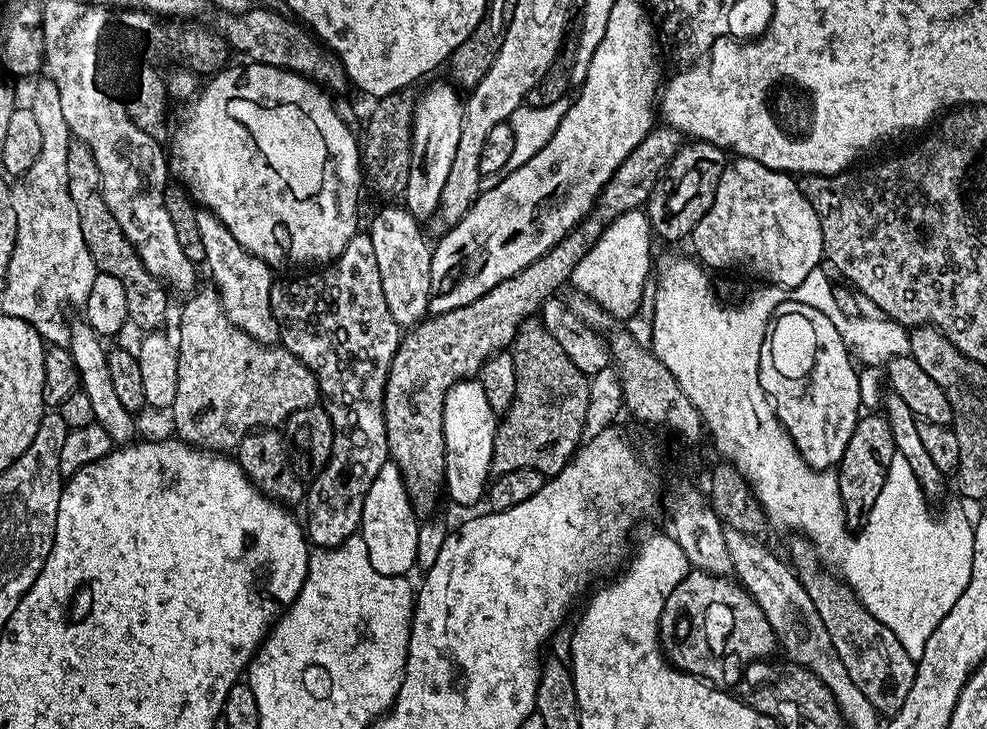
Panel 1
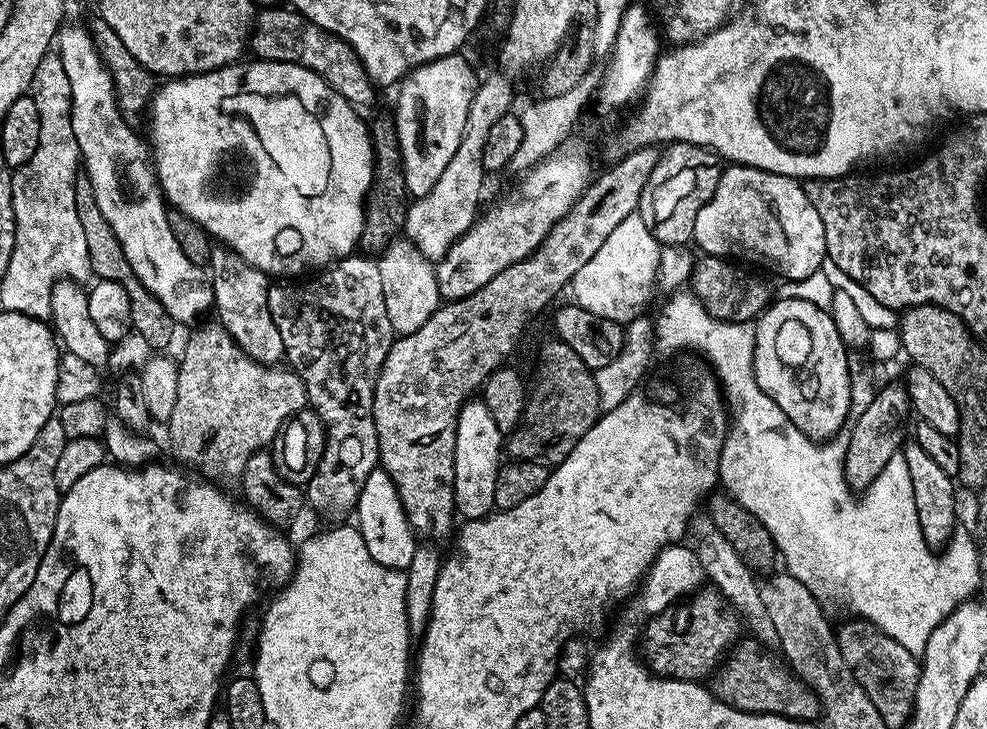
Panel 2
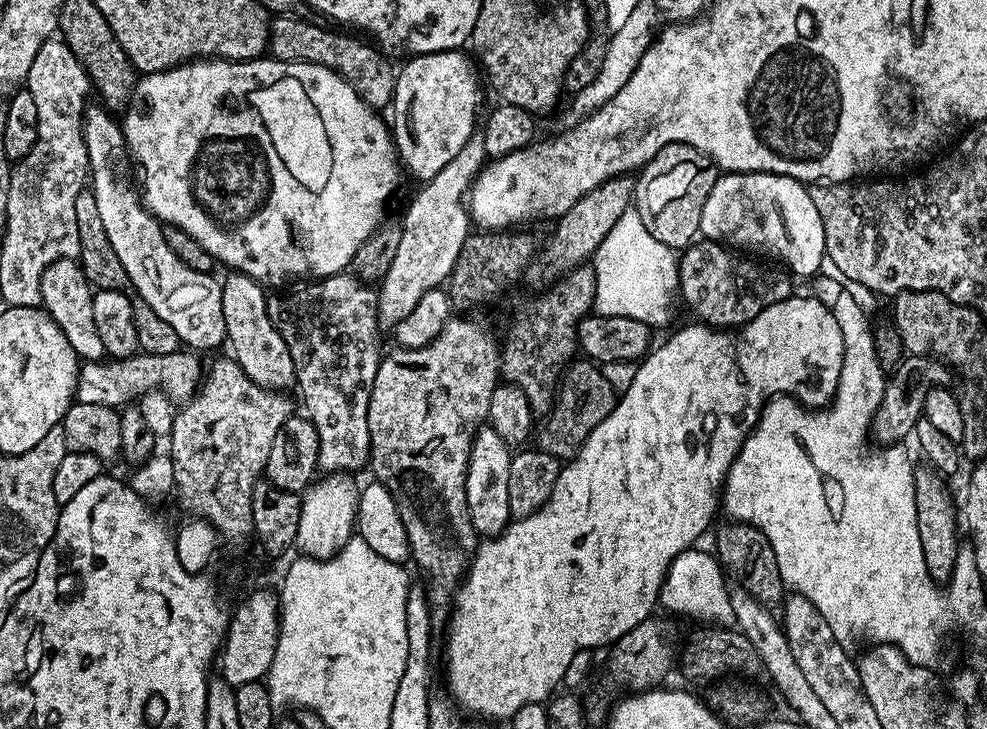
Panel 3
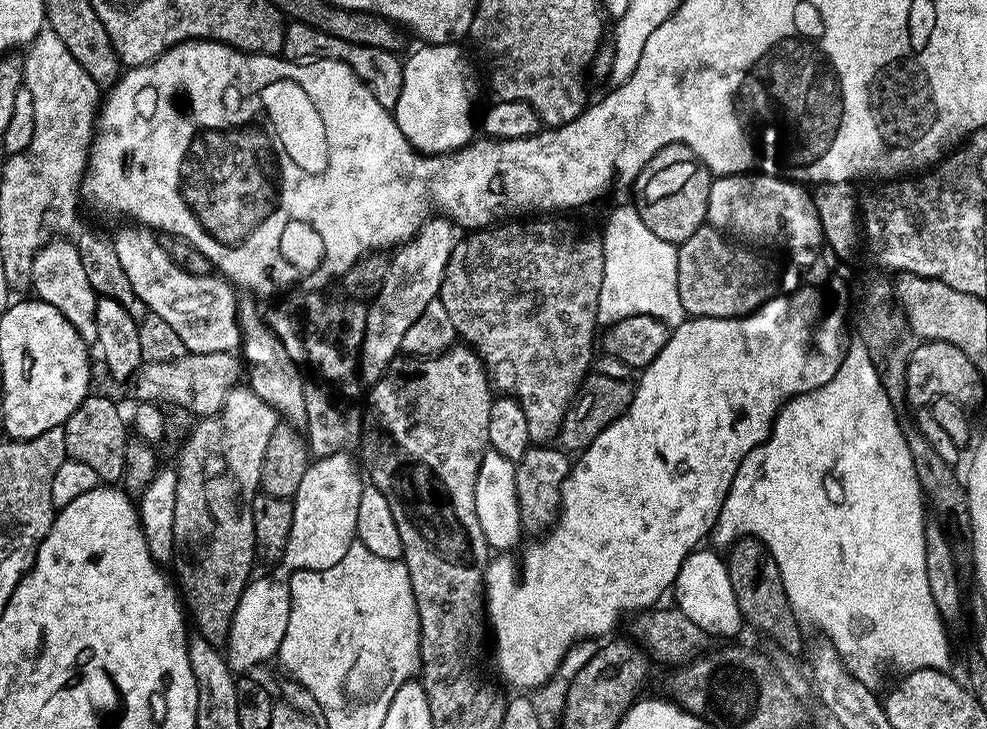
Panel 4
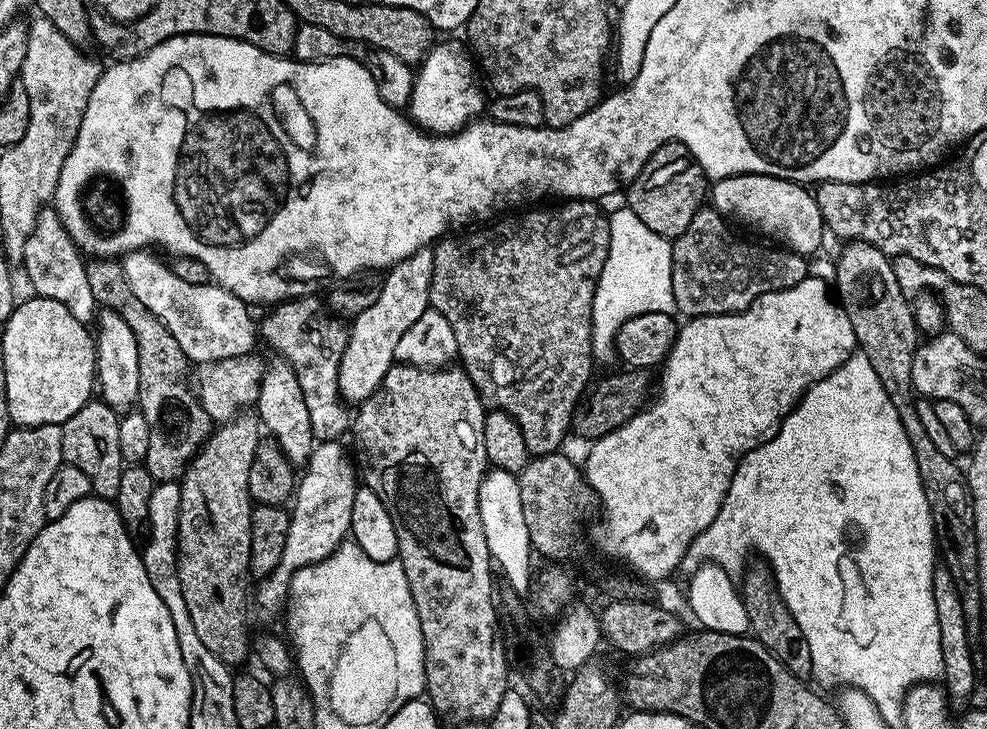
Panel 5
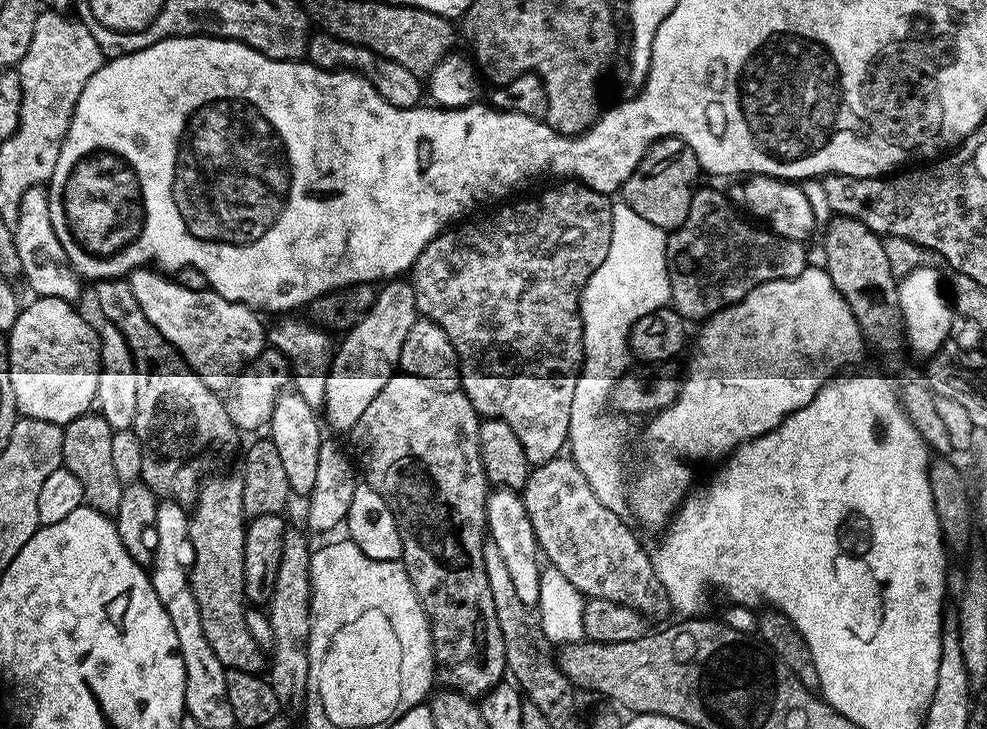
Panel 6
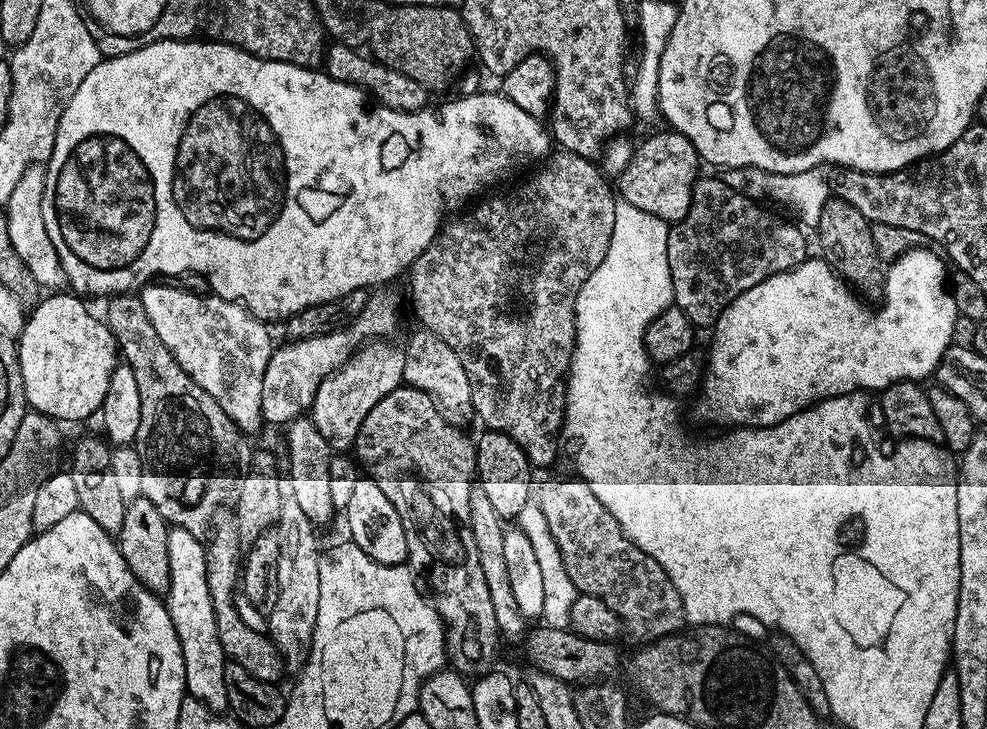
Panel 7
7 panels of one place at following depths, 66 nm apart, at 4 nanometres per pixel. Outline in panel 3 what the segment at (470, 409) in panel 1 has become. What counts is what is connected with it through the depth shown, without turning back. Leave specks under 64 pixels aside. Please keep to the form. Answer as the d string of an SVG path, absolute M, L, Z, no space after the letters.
M487 426L472 437L472 449L466 470L466 506L477 533L485 537L496 536L510 523L510 462L513 453L508 444Z

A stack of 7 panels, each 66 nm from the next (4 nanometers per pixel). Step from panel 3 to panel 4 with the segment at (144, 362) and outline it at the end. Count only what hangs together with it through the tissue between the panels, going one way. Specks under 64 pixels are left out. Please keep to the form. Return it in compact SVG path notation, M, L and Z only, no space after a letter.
M188 352L180 360L170 362L145 363L134 377L136 383L136 400L140 402L163 402L169 400L188 412L193 412L193 417L203 418L214 416L224 406L224 400L231 388L237 387L242 380L242 360L236 352L219 352L218 354L198 354Z

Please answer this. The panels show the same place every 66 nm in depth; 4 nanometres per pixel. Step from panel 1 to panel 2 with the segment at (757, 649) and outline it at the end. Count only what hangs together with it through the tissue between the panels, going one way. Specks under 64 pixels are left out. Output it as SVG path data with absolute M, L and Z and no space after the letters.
M697 591L691 598L667 608L665 612L655 613L649 619L652 621L642 628L638 648L644 663L655 676L666 680L703 681L715 673L729 649L741 639L742 621L736 609L721 592L704 591Z

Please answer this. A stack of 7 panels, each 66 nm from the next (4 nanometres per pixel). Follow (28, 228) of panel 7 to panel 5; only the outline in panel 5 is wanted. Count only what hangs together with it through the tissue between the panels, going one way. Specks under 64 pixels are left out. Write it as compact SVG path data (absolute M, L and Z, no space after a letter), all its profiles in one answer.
M55 207L41 208L34 230L30 238L26 238L22 271L28 275L33 288L31 291L35 295L54 298L54 302L62 302L62 306L66 306L66 310L70 310L70 314L74 314L78 322L86 325L93 323L98 305L90 290L90 282L86 279L86 260L62 226Z

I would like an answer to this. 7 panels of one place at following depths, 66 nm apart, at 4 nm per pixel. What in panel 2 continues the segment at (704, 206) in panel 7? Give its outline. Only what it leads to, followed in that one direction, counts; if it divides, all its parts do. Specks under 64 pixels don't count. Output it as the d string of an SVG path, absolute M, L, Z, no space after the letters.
M701 255L695 261L690 277L690 291L702 302L702 306L716 320L731 324L747 324L755 321L760 313L773 303L774 295L760 276L739 268L739 263L722 256Z

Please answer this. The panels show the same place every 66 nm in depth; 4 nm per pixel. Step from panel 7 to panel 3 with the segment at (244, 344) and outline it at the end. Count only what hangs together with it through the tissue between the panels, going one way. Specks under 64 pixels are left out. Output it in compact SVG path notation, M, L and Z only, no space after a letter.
M103 106L89 107L84 113L84 141L88 151L90 190L96 199L102 227L110 238L110 246L114 246L114 254L118 254L122 266L126 266L135 295L141 296L162 322L174 326L181 345L192 350L223 345L228 331L222 314L221 281L207 272L190 270L190 266L170 250L161 221L144 207L141 193L119 180L112 169L112 163L119 158L120 152L122 156L125 147L124 129L117 117Z

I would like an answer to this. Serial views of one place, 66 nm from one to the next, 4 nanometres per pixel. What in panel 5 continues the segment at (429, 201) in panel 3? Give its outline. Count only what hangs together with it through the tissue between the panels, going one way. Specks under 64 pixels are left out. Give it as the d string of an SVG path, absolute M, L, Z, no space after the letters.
M431 247L419 248L417 252L410 254L410 258L406 258L387 269L382 294L378 294L378 302L374 302L374 306L368 307L367 310L362 310L362 314L358 314L351 321L346 350L342 354L342 362L338 370L338 386L345 401L363 402L370 398L370 394L374 394L374 390L380 385L382 378L386 378L386 374L396 360L394 349L398 347L402 334L406 334L406 330L410 330L410 326L414 326L414 322L418 322L418 318L422 318L422 314L429 311L428 295L430 294L432 271L434 270L432 254Z

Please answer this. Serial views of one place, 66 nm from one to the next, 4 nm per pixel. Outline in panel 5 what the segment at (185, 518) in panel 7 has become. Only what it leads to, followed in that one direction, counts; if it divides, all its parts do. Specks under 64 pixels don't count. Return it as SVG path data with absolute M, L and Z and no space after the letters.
M89 259L86 263L86 279L90 282L90 290L94 294L100 308L114 310L134 330L134 338L138 338L138 374L140 375L140 395L138 411L150 422L150 450L146 450L143 465L150 470L153 480L163 482L183 477L184 470L200 447L208 440L214 431L214 422L200 405L200 397L191 387L184 385L184 375L188 372L190 361L188 355L178 346L174 334L160 321L154 313L146 310L146 305L134 295L130 281L126 279L126 270L119 259L97 260Z

